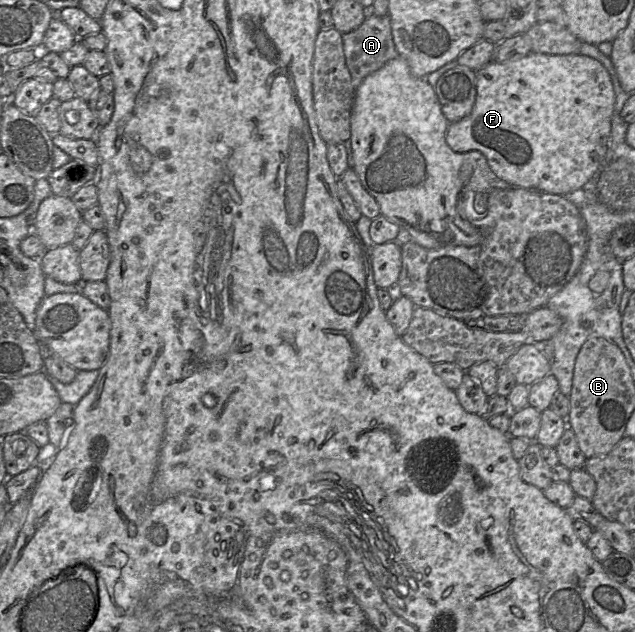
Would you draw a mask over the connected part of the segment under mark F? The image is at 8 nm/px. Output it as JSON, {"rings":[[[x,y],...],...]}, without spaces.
{"rings":[[[530,53],[514,61],[499,63],[491,60],[476,71],[476,99],[472,112],[463,119],[449,125],[446,132],[446,142],[455,152],[464,153],[472,150],[481,152],[487,159],[491,170],[512,187],[534,189],[548,194],[566,196],[582,189],[610,160],[609,137],[614,104],[615,93],[608,71],[600,62],[589,56],[582,54],[549,55]]]}

